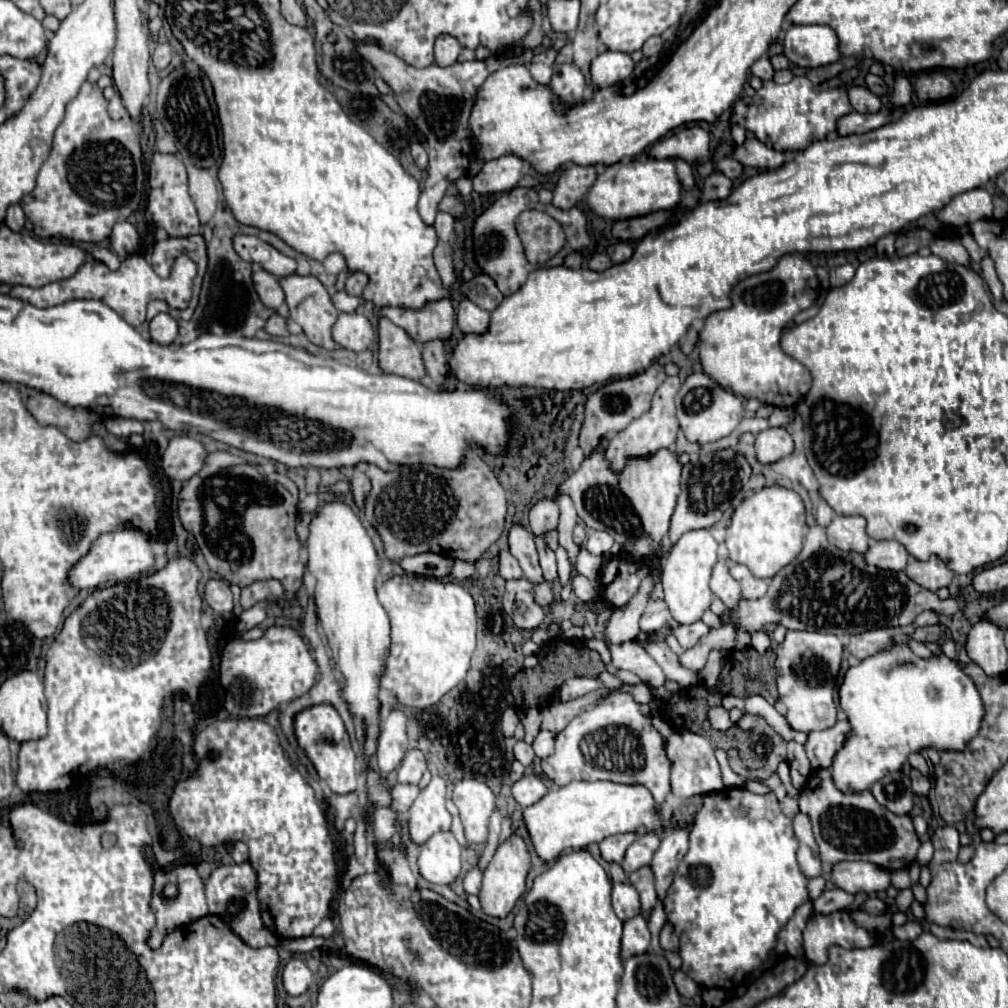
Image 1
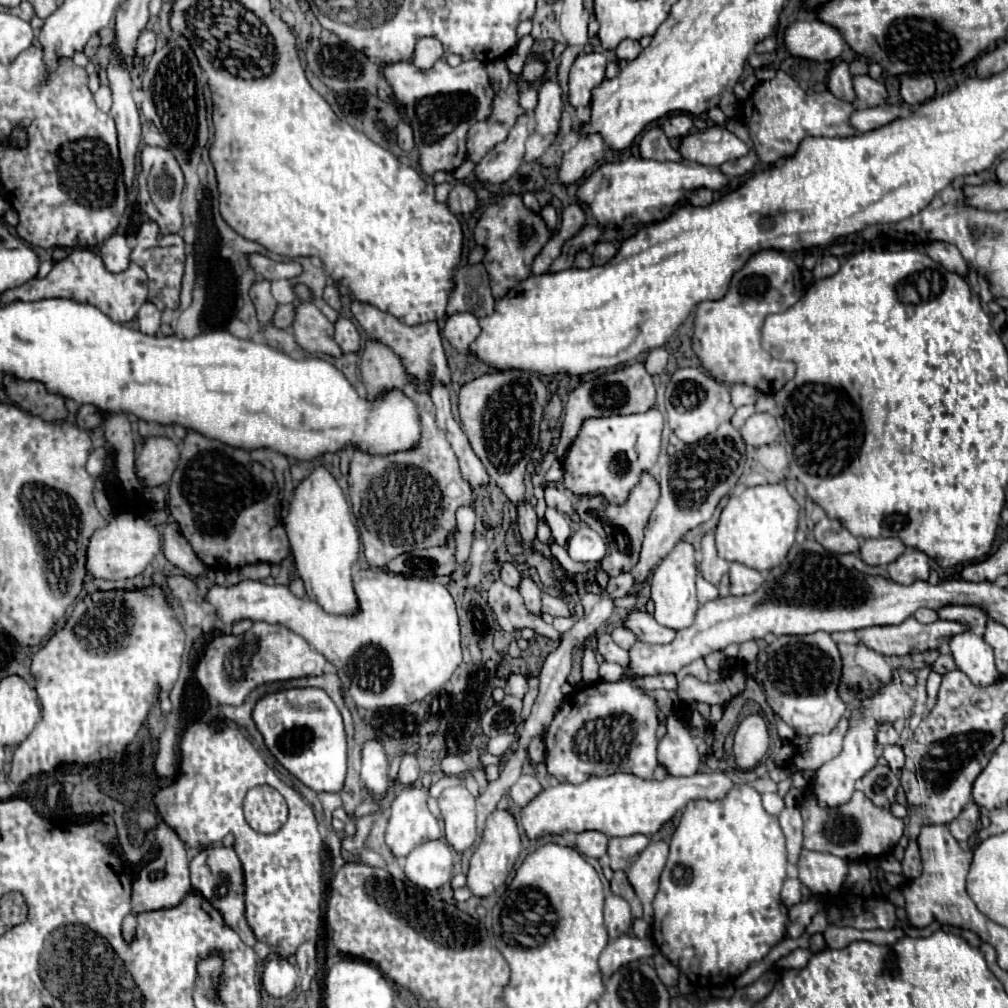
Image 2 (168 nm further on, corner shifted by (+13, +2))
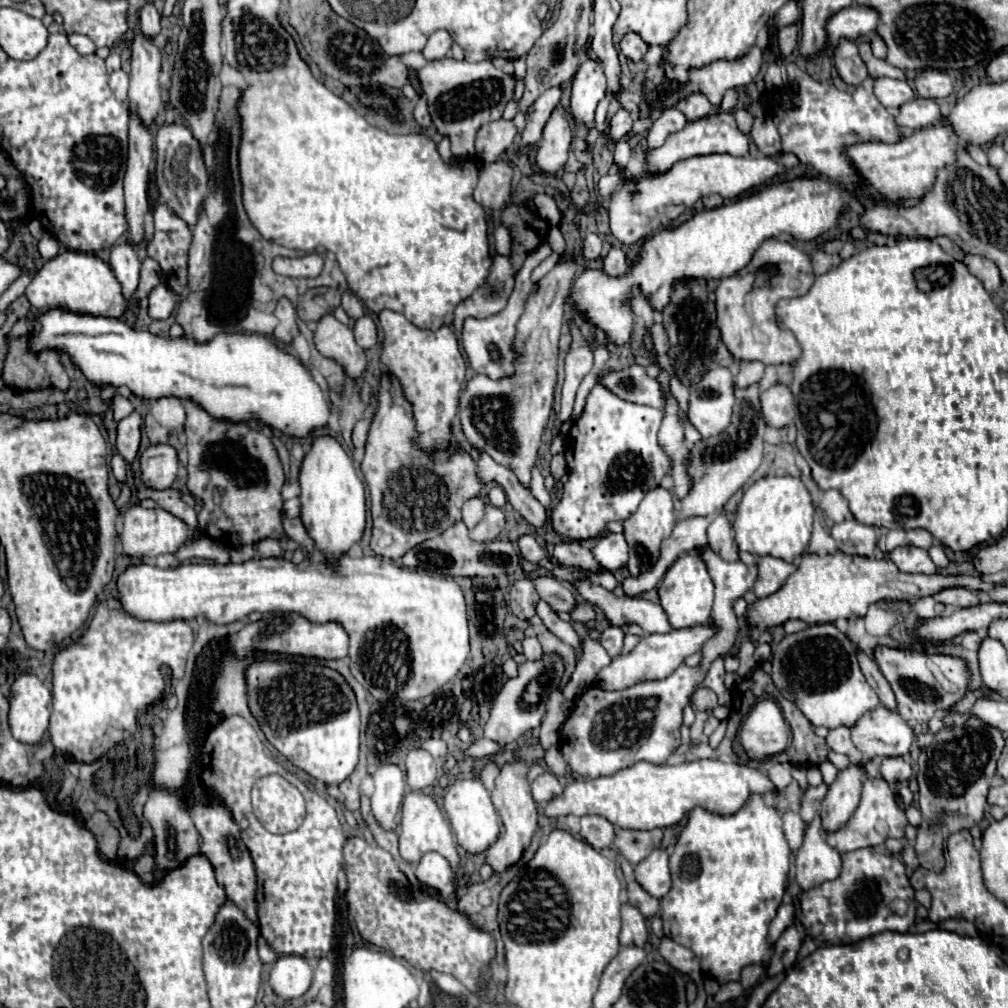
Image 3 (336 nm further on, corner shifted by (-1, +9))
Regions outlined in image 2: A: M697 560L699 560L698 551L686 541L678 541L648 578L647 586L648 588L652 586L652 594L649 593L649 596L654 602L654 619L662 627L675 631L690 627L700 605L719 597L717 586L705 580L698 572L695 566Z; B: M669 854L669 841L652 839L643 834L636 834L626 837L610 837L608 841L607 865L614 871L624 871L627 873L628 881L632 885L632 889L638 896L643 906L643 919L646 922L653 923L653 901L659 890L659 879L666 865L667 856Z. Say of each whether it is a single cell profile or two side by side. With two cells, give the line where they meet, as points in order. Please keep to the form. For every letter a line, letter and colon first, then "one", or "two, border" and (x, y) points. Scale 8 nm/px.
A: two, border (698, 572), (694, 584), (696, 599), (701, 604)
B: two, border (652, 839), (632, 862), (626, 870), (627, 872)

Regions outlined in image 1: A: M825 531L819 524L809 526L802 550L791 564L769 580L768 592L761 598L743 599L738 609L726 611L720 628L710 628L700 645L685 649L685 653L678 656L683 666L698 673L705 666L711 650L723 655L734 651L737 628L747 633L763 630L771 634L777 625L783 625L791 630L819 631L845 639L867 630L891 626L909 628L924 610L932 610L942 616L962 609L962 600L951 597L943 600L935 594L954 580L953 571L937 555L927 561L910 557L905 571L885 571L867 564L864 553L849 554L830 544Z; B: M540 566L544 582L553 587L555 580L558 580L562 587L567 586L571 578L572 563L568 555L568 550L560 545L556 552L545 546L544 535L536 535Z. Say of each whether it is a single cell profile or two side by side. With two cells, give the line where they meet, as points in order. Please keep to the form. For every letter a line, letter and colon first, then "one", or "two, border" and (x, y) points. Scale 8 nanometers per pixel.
A: two, border (904, 571), (913, 581), (934, 593)
B: two, border (556, 552), (555, 559), (558, 579)

